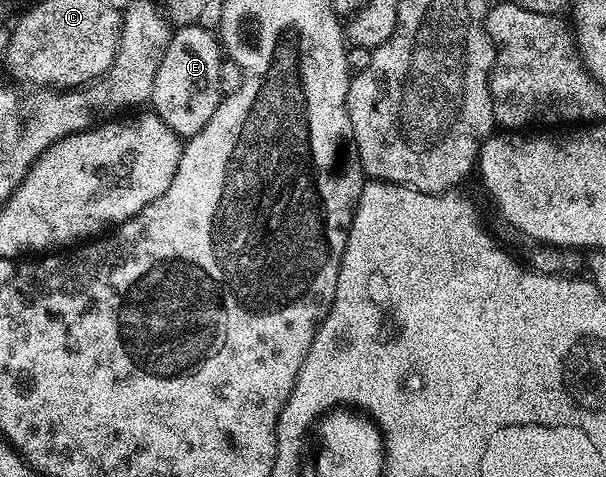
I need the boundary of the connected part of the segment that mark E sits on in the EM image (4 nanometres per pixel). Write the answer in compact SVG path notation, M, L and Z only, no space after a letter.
M203 24L187 25L176 29L172 34L170 43L166 47L166 55L158 67L158 75L154 75L154 91L152 92L151 108L156 116L165 121L169 127L180 136L187 139L198 135L206 123L210 123L210 117L220 105L221 92L221 62L222 46L217 34L208 29L203 29Z

